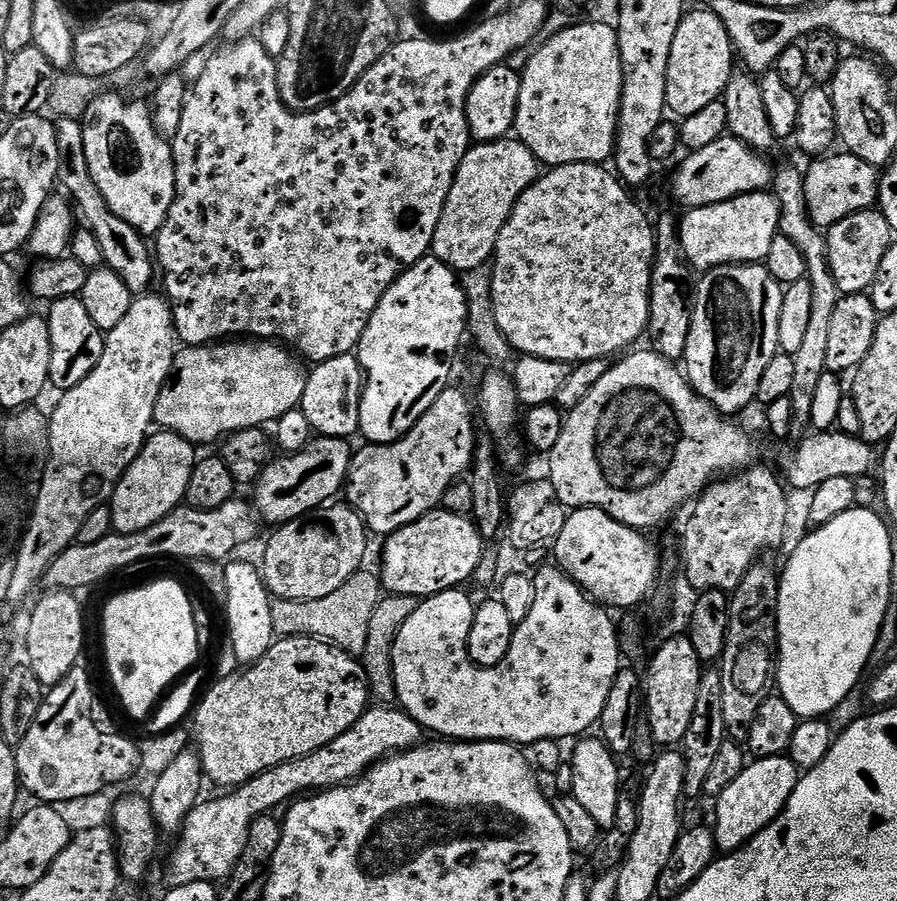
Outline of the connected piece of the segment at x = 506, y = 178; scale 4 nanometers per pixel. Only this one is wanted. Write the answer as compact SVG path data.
M518 138L469 147L450 186L442 218L438 218L431 255L457 274L488 264L495 253L498 234L502 234L502 226L506 226L518 198L541 172L542 165L536 155Z

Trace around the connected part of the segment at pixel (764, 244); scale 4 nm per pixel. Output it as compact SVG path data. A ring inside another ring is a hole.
M771 191L751 192L726 202L689 208L679 217L680 250L701 273L723 264L759 264L767 261L770 245L780 231L780 203Z

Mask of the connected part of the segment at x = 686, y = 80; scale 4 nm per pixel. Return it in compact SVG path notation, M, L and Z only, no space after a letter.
M689 11L678 26L678 34L674 34L674 46L670 46L670 66L666 70L667 111L687 118L719 101L734 71L732 60L732 39L715 12Z

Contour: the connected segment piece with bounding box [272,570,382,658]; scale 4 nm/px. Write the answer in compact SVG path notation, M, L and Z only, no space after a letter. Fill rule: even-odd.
M361 570L355 572L338 590L326 594L326 598L314 598L313 600L277 600L272 601L272 617L274 618L274 630L277 637L306 636L314 640L323 640L326 644L332 644L336 648L347 652L349 656L363 657L366 650L366 634L370 631L370 617L374 610L378 610L378 602L382 599L382 585L380 577L375 571Z

